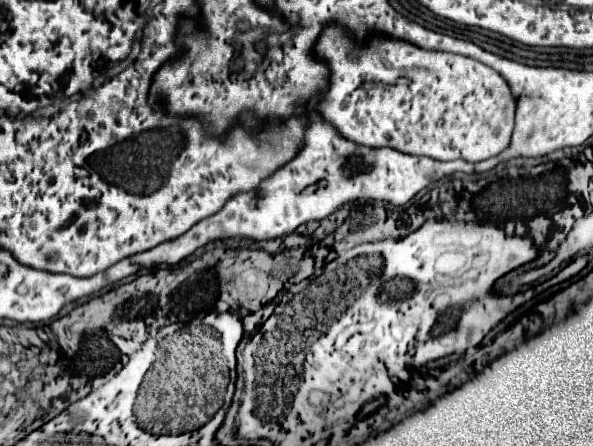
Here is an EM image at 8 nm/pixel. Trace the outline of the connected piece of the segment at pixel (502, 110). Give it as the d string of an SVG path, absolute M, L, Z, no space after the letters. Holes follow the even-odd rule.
M333 22L323 28L323 34L319 34L313 46L315 58L327 62L327 68L331 70L323 102L317 102L313 110L333 124L343 138L371 148L387 146L405 154L427 156L441 162L461 158L471 164L497 156L509 146L517 104L509 84L493 68L461 54L423 50L415 44L399 42L397 38L383 38L383 34L371 34L367 42L371 42L367 48L355 46L351 34ZM349 52L355 52L357 60L349 60Z

